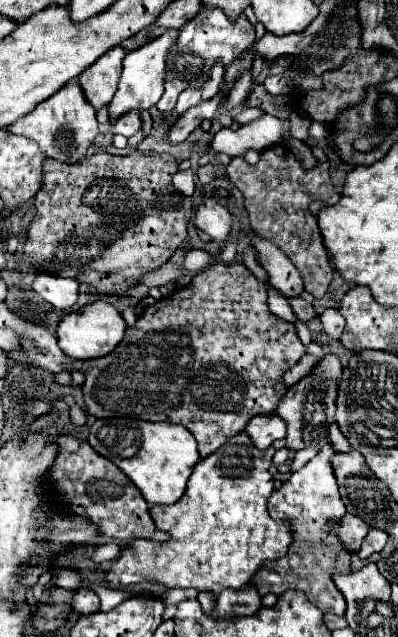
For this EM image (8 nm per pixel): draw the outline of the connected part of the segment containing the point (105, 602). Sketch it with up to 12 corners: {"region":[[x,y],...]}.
{"region":[[96,586],[100,610],[112,610],[132,592]]}

